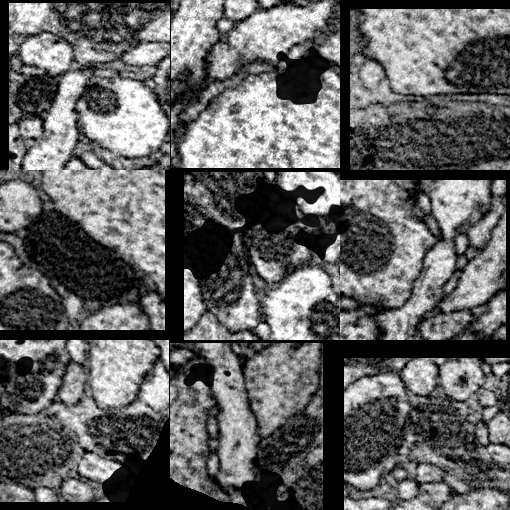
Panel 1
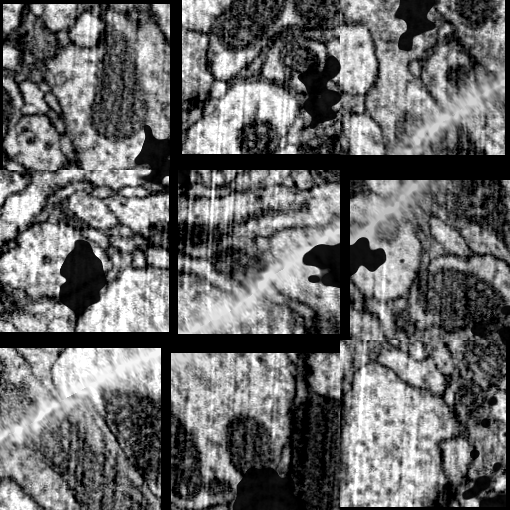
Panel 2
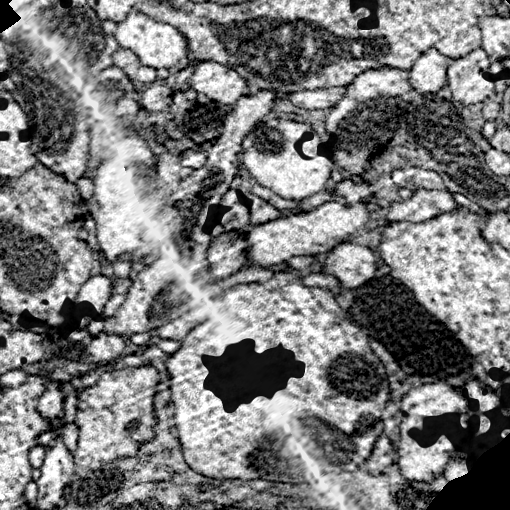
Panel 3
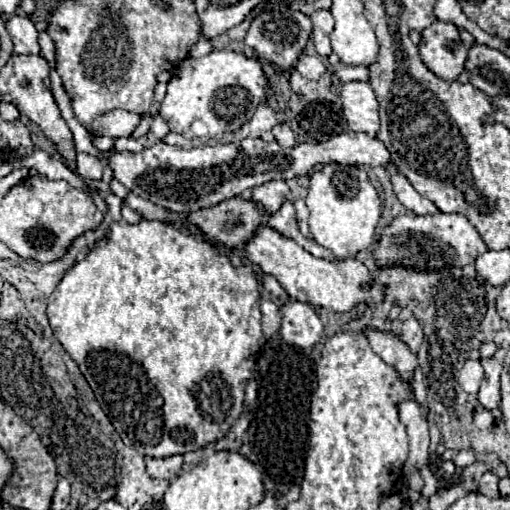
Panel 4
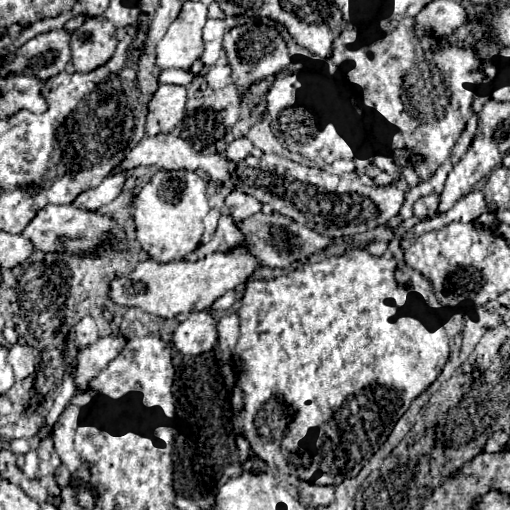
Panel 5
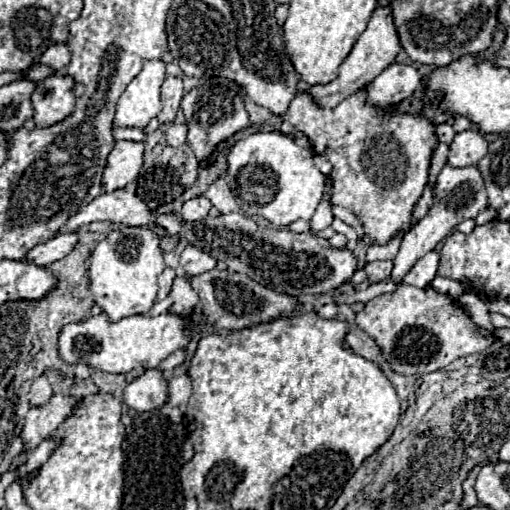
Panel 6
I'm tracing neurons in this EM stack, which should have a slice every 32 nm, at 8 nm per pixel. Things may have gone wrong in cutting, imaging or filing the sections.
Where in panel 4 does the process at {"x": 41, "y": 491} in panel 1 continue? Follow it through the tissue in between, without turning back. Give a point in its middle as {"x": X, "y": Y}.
{"x": 61, "y": 497}

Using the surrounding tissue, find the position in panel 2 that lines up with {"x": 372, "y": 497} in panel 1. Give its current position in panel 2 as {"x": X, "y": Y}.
{"x": 408, "y": 336}

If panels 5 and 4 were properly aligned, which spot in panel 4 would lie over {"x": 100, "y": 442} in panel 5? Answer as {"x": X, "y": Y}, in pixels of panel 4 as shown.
{"x": 382, "y": 446}

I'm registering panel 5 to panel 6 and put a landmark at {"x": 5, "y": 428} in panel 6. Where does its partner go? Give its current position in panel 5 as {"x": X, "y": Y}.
{"x": 53, "y": 374}

